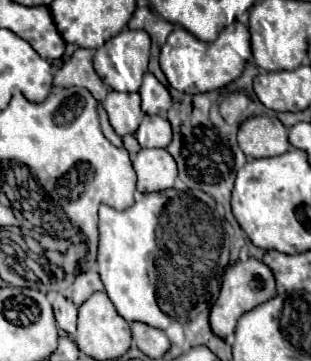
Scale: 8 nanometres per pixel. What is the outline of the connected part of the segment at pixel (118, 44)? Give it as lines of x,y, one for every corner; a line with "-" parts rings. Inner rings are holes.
124,29
112,39
108,39
100,49
94,53
94,67
100,79
112,87
114,91
138,91
142,85
142,75
148,69
148,57
150,57
150,37
146,31
132,31

